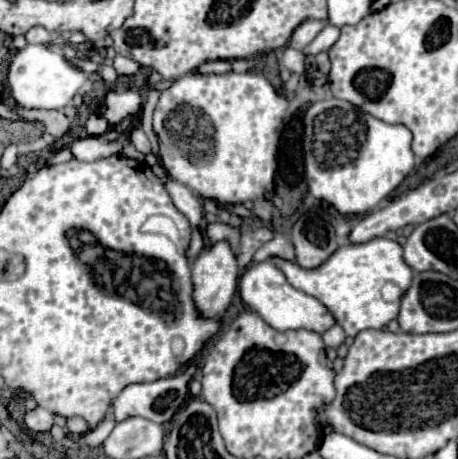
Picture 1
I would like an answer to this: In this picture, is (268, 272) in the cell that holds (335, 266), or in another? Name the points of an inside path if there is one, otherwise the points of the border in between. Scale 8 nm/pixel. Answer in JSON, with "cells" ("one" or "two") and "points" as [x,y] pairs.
{"cells":"two","points":[[272,260],[282,270],[288,283],[298,289],[298,291],[318,299],[332,313],[335,323]]}

